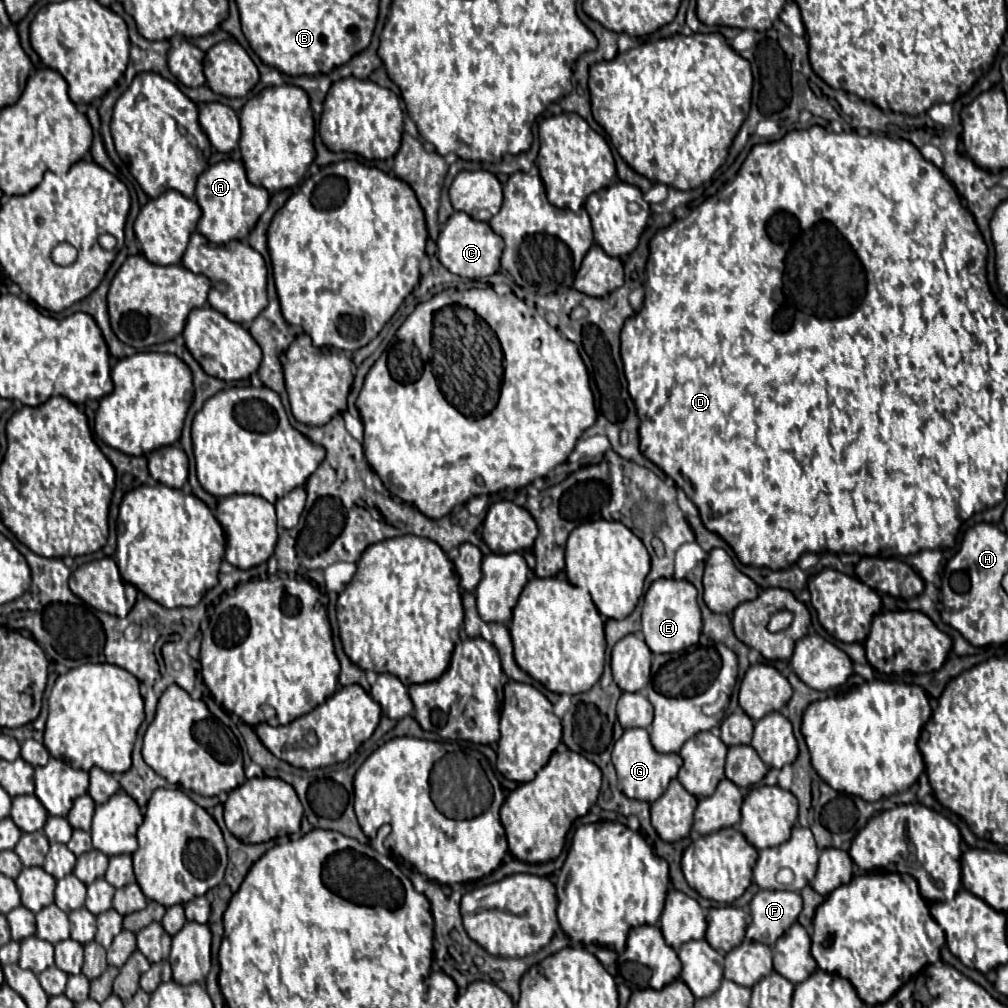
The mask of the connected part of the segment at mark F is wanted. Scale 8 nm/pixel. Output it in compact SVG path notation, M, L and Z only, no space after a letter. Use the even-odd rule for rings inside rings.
M759 891L749 907L753 921L747 927L747 937L771 947L797 921L803 899L795 891Z

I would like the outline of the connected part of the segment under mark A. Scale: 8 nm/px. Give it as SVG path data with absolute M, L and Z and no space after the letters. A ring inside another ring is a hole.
M219 161L197 179L195 201L199 203L203 215L199 219L197 231L207 237L211 243L223 245L231 239L245 239L249 231L255 227L257 219L263 215L269 203L269 193L245 177L245 167L239 161ZM201 199L201 201L199 201Z

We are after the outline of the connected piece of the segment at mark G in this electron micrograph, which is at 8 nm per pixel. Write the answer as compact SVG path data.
M625 729L623 737L615 743L611 757L613 757L613 765L617 769L621 791L629 799L639 799L639 801L647 801L647 803L653 803L657 797L661 797L661 793L665 793L669 781L677 777L677 771L683 765L681 757L675 753L669 753L669 755L657 753L653 749L653 745L649 741L649 733L645 729Z

